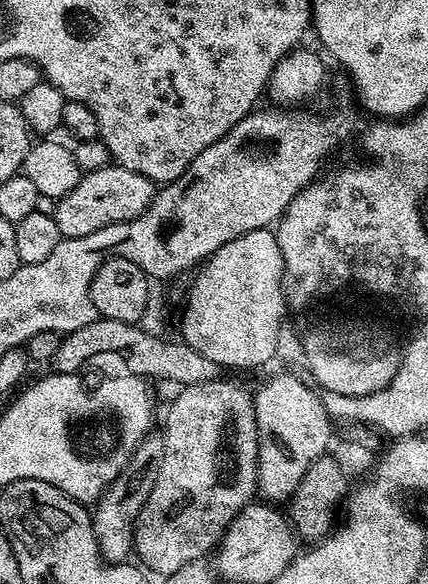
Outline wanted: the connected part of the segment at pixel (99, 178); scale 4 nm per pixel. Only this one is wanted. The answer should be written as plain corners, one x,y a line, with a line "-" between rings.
109,163
102,170
83,172
80,183
76,183
68,195
57,198
55,205
58,206
52,209
52,216
63,237
92,235
92,231
100,231
100,227
136,219
154,202
155,192
155,182
144,175
128,171
122,165

